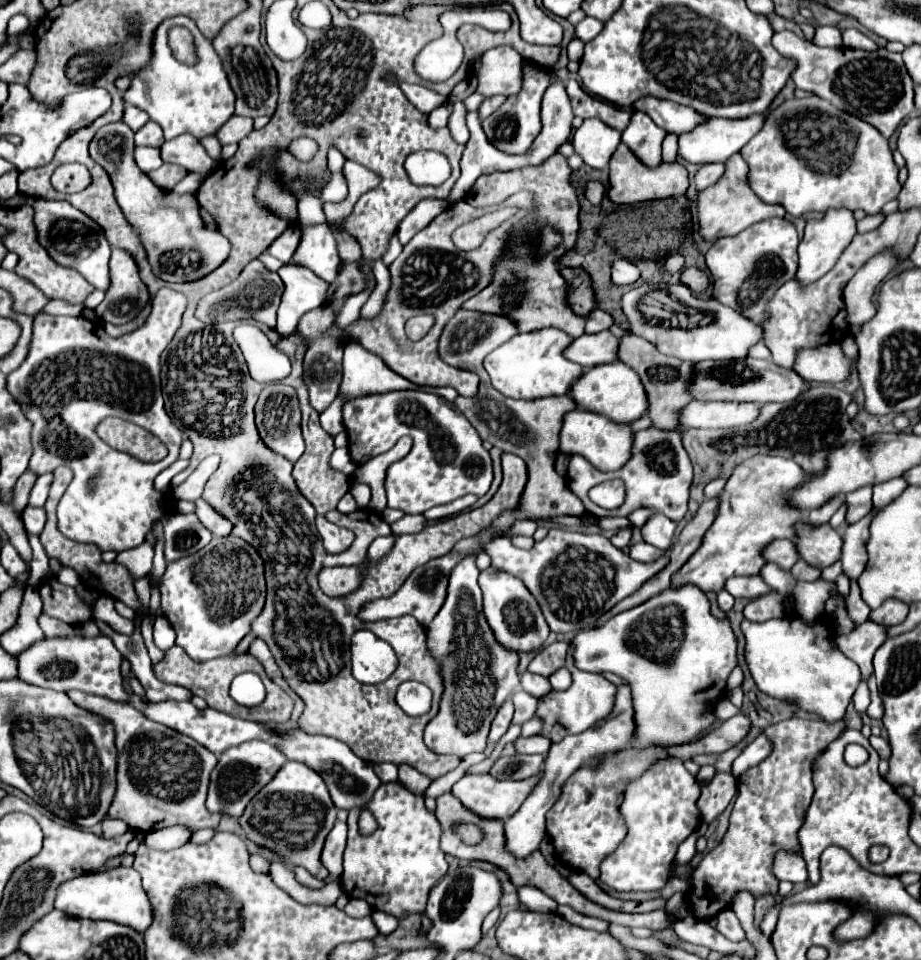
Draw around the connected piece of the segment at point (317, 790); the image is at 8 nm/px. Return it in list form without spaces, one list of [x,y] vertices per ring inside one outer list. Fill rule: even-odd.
[[[286,762],[282,770],[250,800],[246,806],[246,824],[240,824],[246,838],[282,858],[286,866],[302,866],[314,878],[324,880],[328,870],[320,862],[322,846],[336,822],[336,806],[330,800],[324,780],[302,766],[300,762]]]

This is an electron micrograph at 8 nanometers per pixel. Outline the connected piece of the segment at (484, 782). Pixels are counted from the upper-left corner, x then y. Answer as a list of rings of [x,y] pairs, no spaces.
[[[488,772],[466,774],[452,786],[452,794],[472,812],[486,818],[510,818],[528,798],[540,776],[512,782],[496,780]]]

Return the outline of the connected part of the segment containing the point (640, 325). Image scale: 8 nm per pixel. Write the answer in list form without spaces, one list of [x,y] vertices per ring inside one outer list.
[[[676,284],[676,296],[688,296],[688,306],[708,312],[712,316],[712,322],[706,326],[698,326],[696,329],[679,329],[663,326],[650,326],[648,322],[644,322],[642,314],[638,314],[638,308],[634,306],[634,302],[638,302],[638,298],[642,296],[642,290],[632,288],[630,292],[626,292],[620,298],[620,306],[622,312],[630,324],[630,332],[636,336],[644,336],[648,342],[652,342],[658,352],[666,354],[666,356],[674,356],[674,358],[682,358],[682,360],[690,360],[690,362],[700,362],[700,360],[732,360],[732,358],[744,358],[748,348],[752,344],[756,344],[762,338],[762,328],[756,326],[752,320],[744,318],[742,314],[738,314],[736,310],[716,302],[716,300],[700,300],[700,298],[690,298],[690,288],[684,284]]]

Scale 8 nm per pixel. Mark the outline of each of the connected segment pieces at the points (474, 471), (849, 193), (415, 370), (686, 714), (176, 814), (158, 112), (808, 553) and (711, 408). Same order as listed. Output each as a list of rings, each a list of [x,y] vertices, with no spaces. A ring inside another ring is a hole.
[[[412,390],[412,392],[390,392],[382,396],[364,396],[356,398],[344,406],[344,426],[350,442],[350,456],[356,464],[362,464],[376,454],[390,450],[402,436],[410,436],[414,440],[412,450],[396,464],[388,468],[388,508],[402,510],[404,514],[424,514],[432,506],[454,502],[460,496],[476,494],[484,496],[492,484],[492,462],[490,454],[484,450],[482,440],[474,426],[458,414],[458,408],[436,394]]]
[[[818,96],[790,98],[784,100],[778,108],[768,110],[762,130],[740,150],[740,154],[750,168],[748,182],[754,194],[766,204],[784,206],[786,214],[790,216],[800,216],[812,210],[826,212],[830,208],[878,214],[880,208],[894,200],[902,188],[898,182],[898,166],[892,158],[888,140],[868,122],[834,108],[830,102]]]
[[[463,199],[448,206],[424,230],[420,230],[404,246],[402,254],[390,264],[390,288],[386,292],[386,302],[380,314],[370,320],[358,318],[348,328],[338,328],[338,324],[334,322],[328,334],[342,344],[358,342],[372,354],[378,354],[390,366],[390,370],[402,374],[402,378],[414,382],[416,386],[452,386],[460,396],[474,396],[480,378],[474,372],[450,368],[448,364],[444,364],[438,358],[436,342],[444,324],[454,316],[462,302],[466,302],[466,298],[472,298],[484,286],[488,286],[492,278],[492,266],[506,246],[504,230],[494,230],[476,250],[464,252],[454,246],[454,228],[478,216],[482,216],[482,208],[474,208]],[[418,314],[432,314],[436,318],[436,324],[422,340],[412,342],[404,334],[404,324],[408,318]]]
[[[668,586],[662,594],[656,594],[642,606],[616,614],[604,626],[578,632],[572,642],[576,646],[574,660],[580,670],[596,674],[612,672],[630,684],[634,696],[636,732],[628,748],[636,750],[644,750],[650,746],[682,746],[694,742],[700,734],[708,732],[716,722],[716,714],[712,712],[712,708],[722,700],[726,680],[732,668],[738,664],[738,640],[732,632],[730,620],[720,620],[710,614],[708,598],[702,590],[698,590],[698,586],[680,586],[678,590]]]
[[[70,690],[68,696],[84,710],[110,720],[116,732],[116,794],[106,818],[122,820],[136,832],[152,832],[168,826],[186,826],[190,832],[198,832],[202,828],[218,826],[220,814],[210,814],[204,806],[210,772],[218,762],[210,750],[194,742],[190,736],[144,718],[128,704],[80,690]]]
[[[186,16],[166,18],[154,30],[154,54],[150,62],[132,76],[130,88],[124,92],[124,102],[130,102],[132,106],[144,110],[150,120],[158,122],[164,130],[166,140],[172,140],[180,134],[194,134],[196,138],[210,136],[234,114],[234,92],[228,84],[222,60],[218,58],[212,42],[198,30],[196,22]],[[170,26],[186,26],[192,32],[198,52],[198,64],[186,66],[172,56],[166,34]]]
[[[796,522],[794,524],[794,544],[798,546],[800,560],[808,562],[816,568],[826,568],[834,564],[842,554],[842,538],[834,532],[830,524],[808,524]]]
[[[690,402],[678,412],[682,428],[734,428],[752,422],[758,416],[756,404],[738,402]]]

